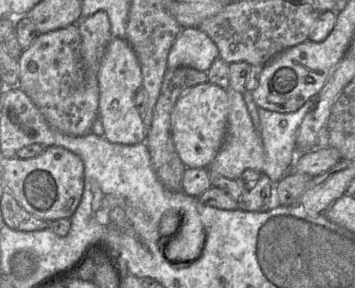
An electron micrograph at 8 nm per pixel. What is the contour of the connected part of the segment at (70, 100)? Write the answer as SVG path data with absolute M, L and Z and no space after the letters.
M77 23L39 35L33 44L22 52L18 62L17 86L33 101L54 129L70 136L85 136L92 133L93 123L99 117L99 82L98 75L87 76L84 79L81 35Z

